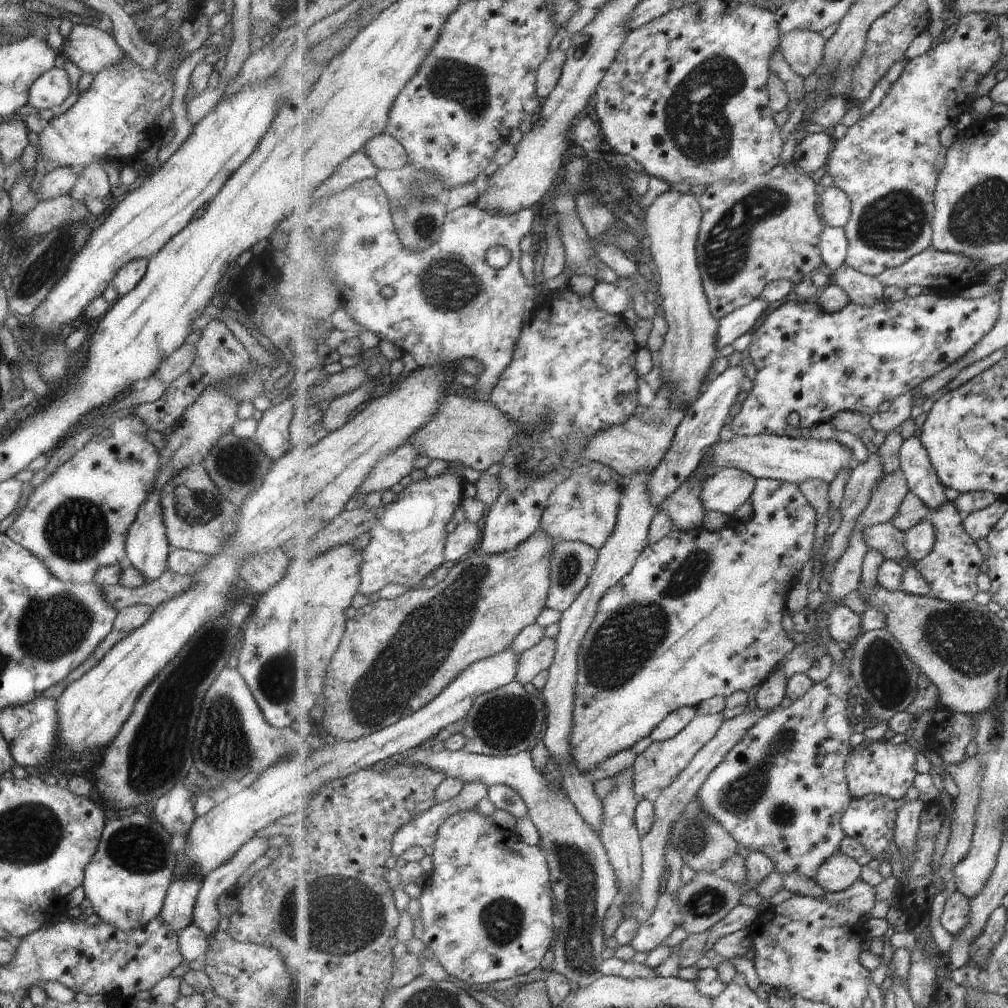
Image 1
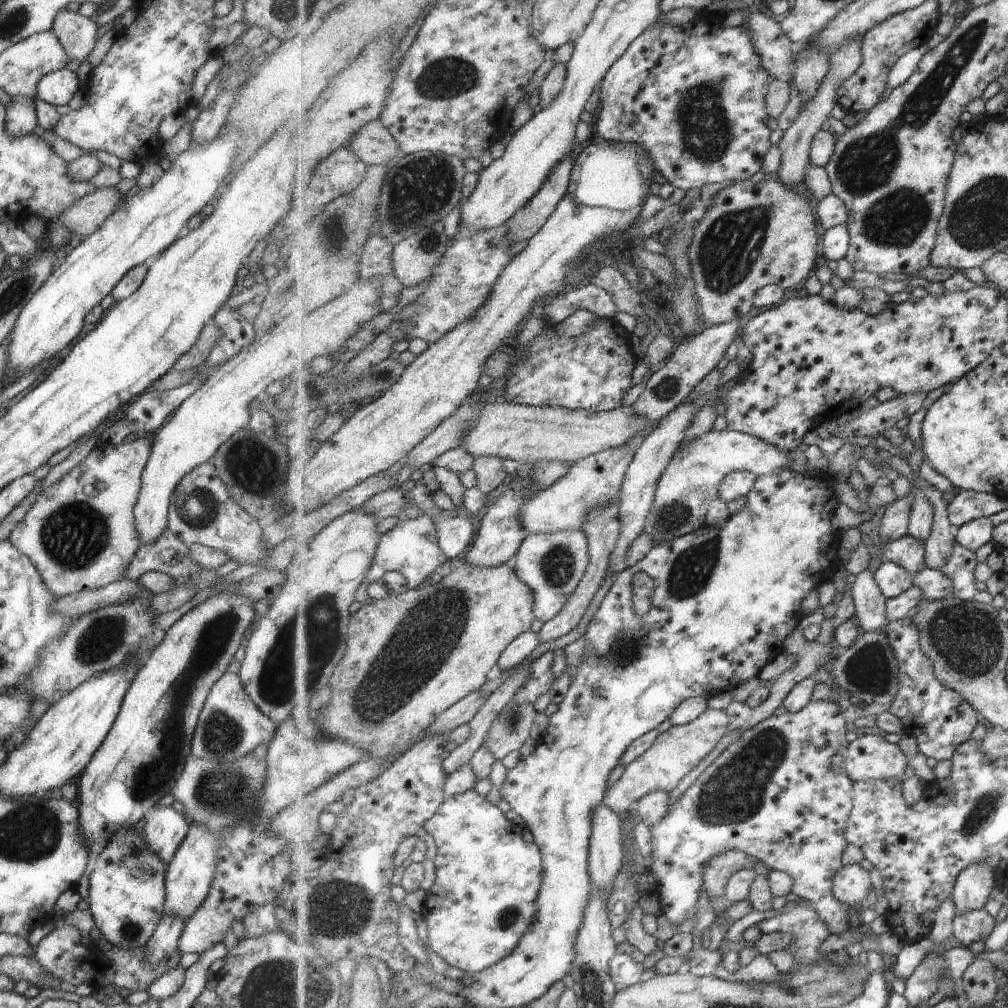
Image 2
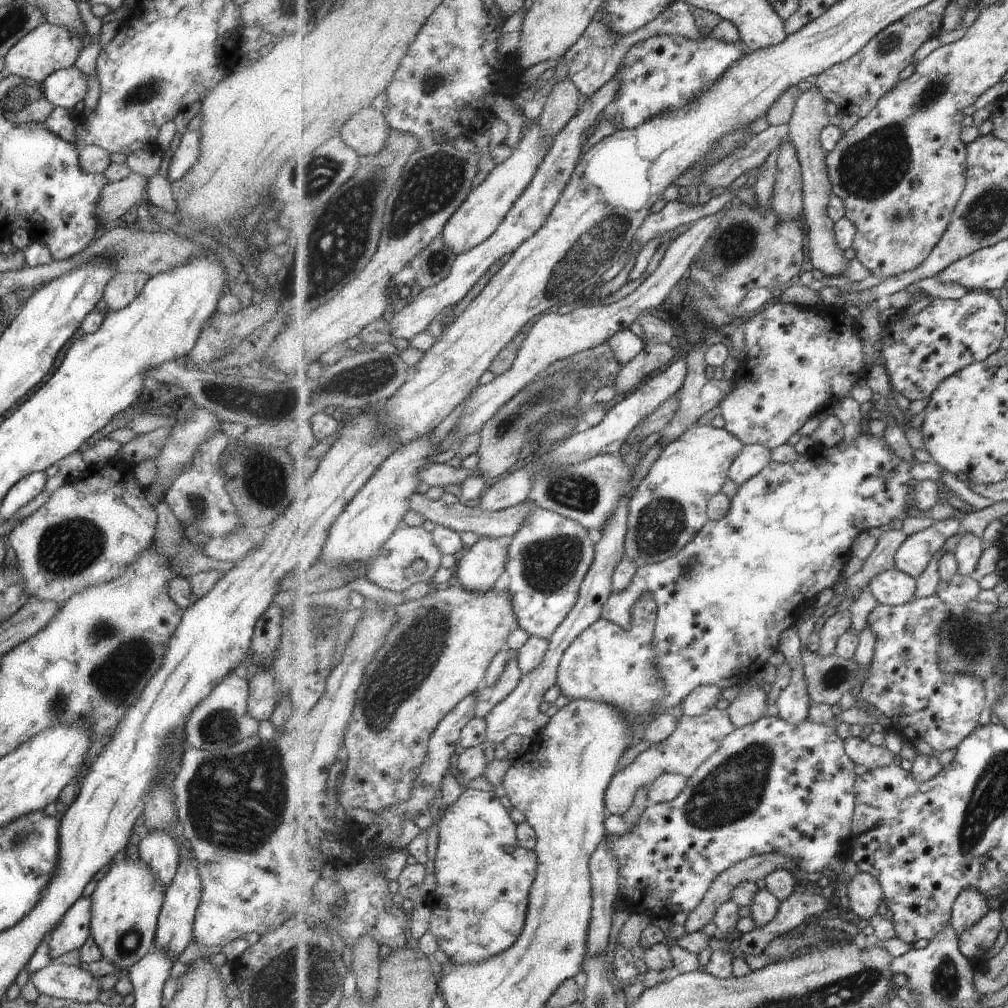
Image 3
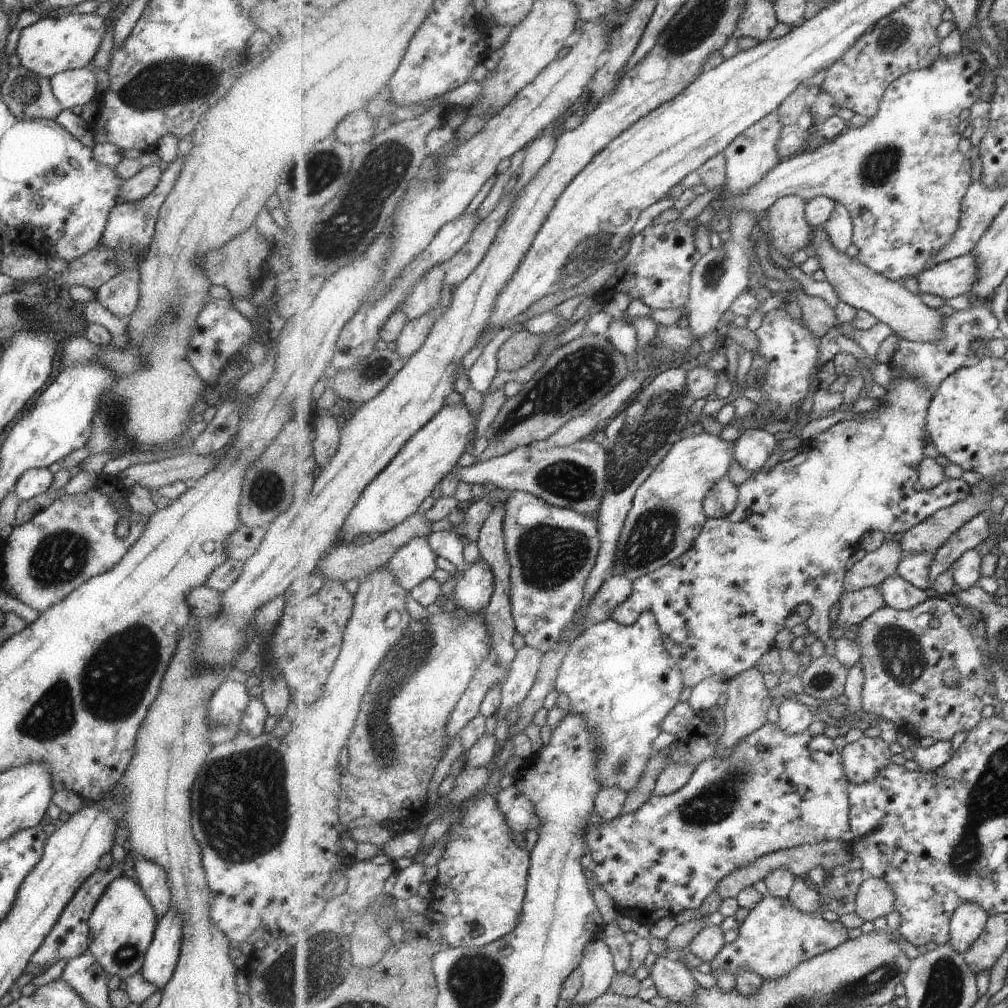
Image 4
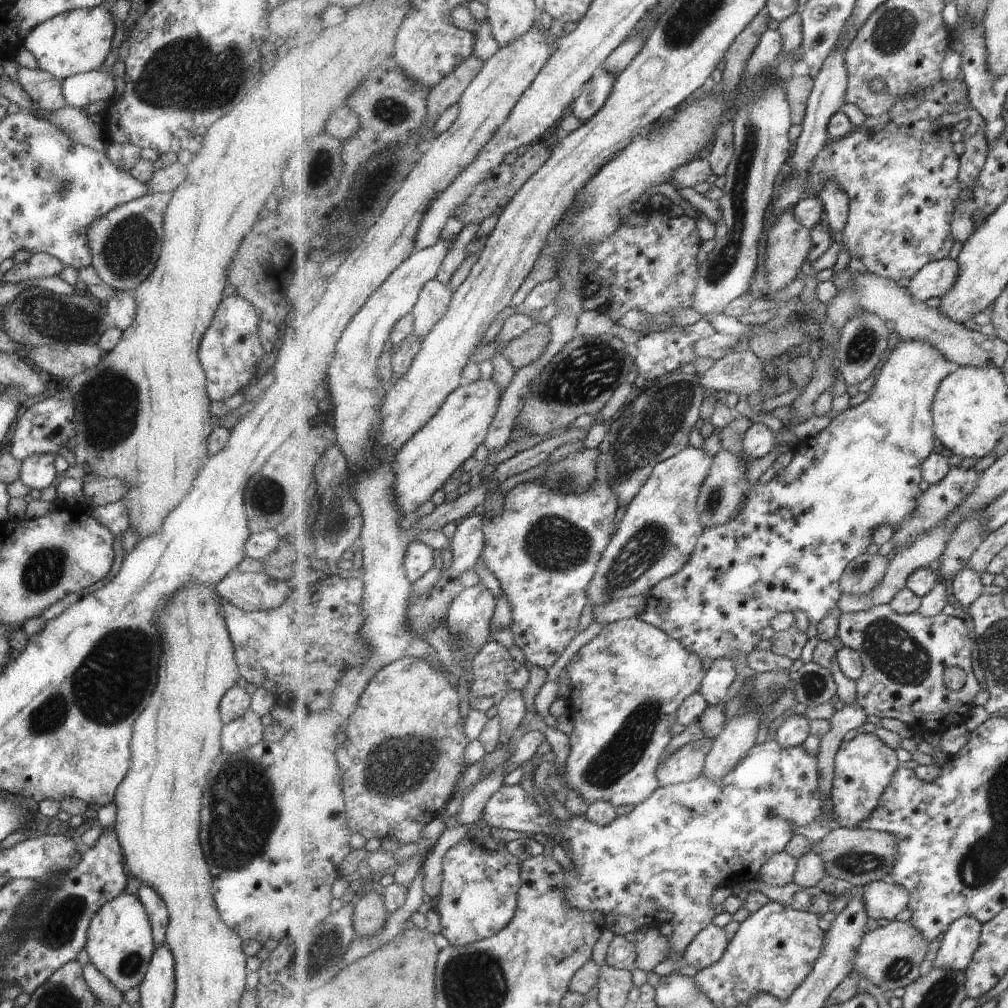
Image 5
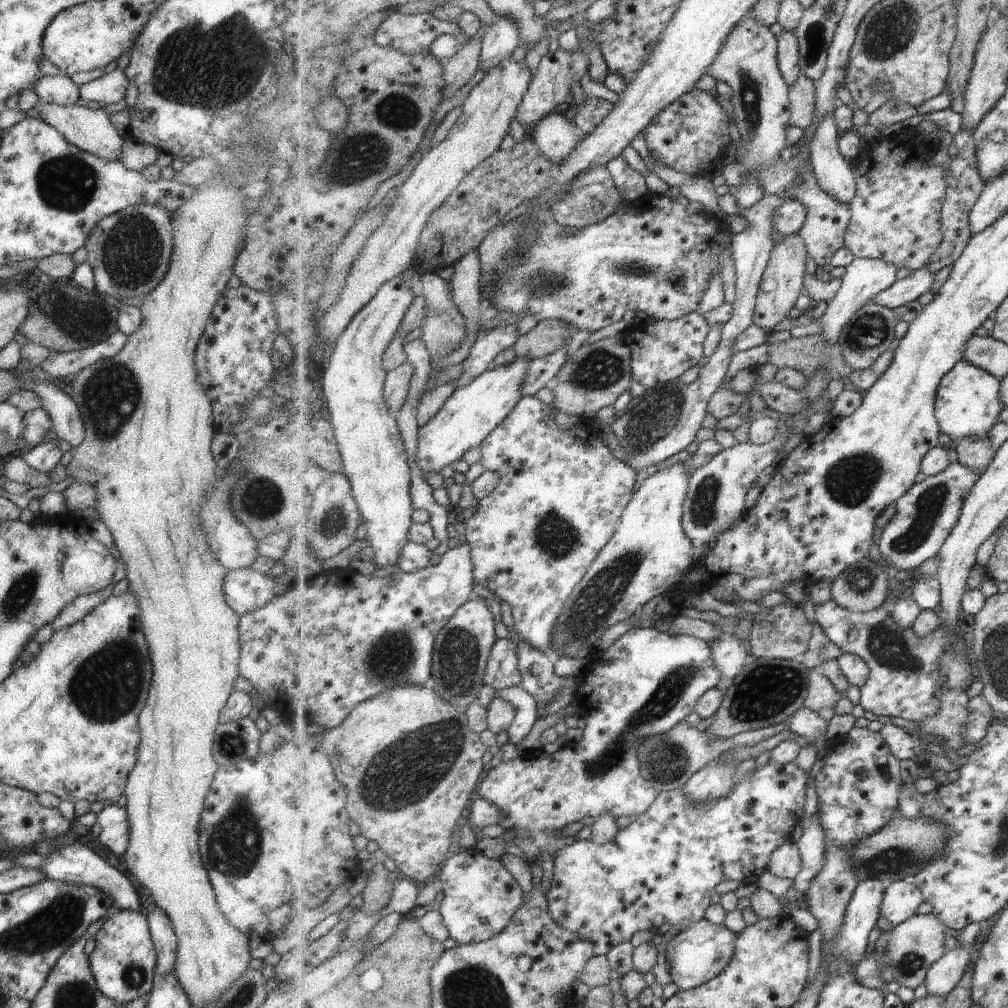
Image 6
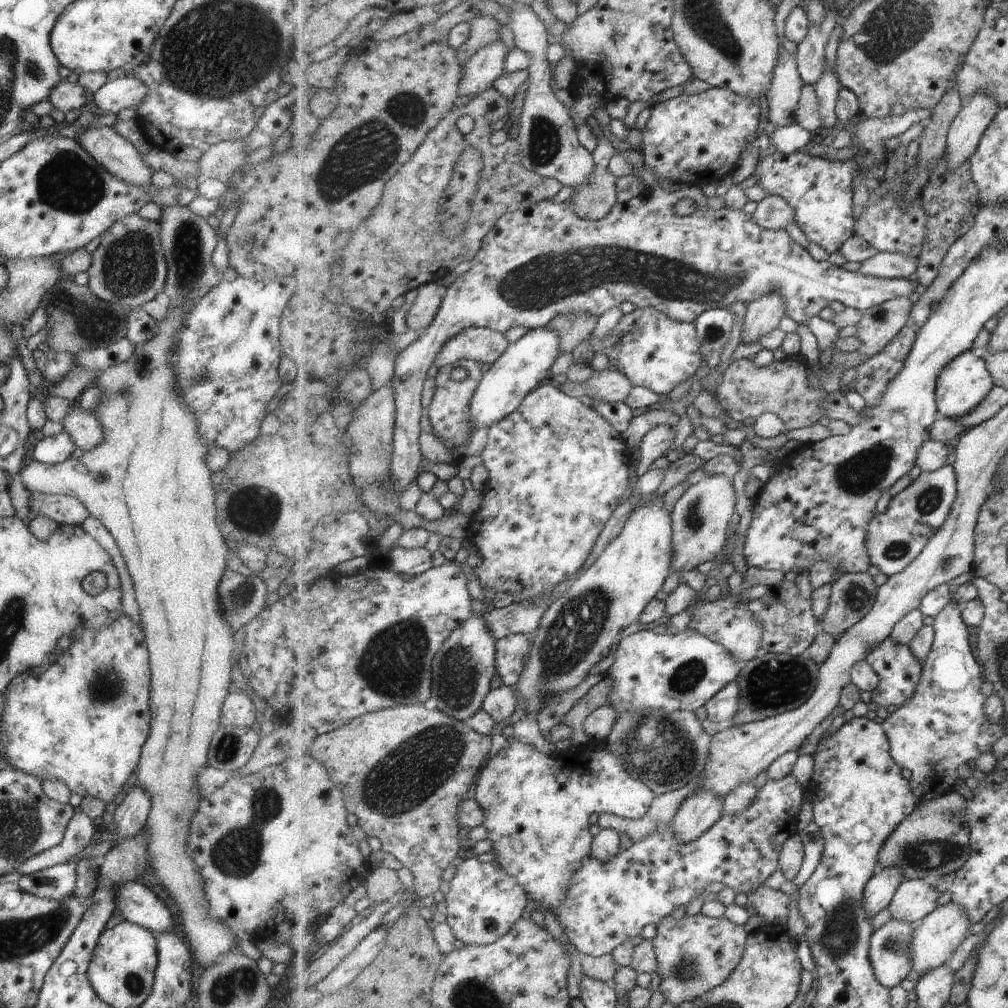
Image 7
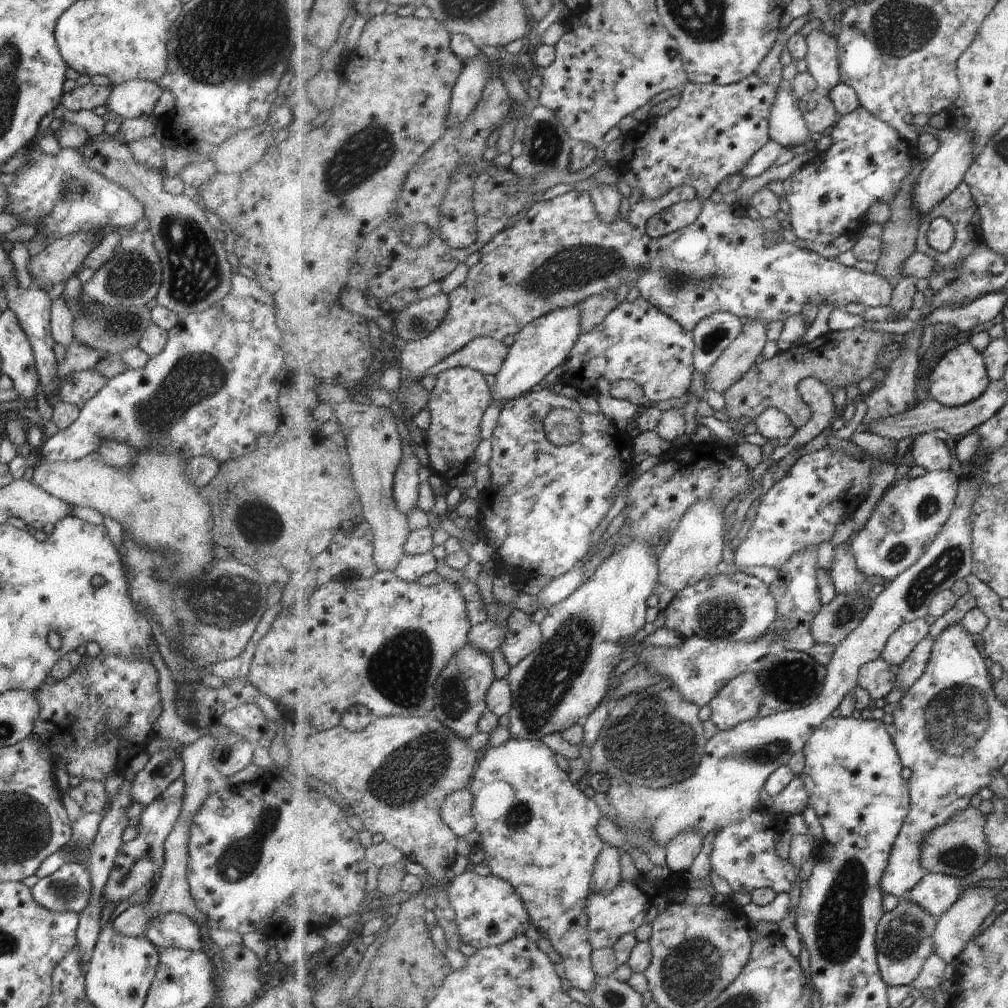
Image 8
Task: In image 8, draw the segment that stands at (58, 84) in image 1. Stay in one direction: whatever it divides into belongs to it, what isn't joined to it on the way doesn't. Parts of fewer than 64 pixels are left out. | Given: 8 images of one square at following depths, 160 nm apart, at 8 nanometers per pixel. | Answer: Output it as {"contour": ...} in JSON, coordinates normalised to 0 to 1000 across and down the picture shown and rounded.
{"contour":[[[128,78],[111,85],[104,107],[111,109],[121,118],[151,114],[150,109],[160,95],[160,87],[154,80]]]}

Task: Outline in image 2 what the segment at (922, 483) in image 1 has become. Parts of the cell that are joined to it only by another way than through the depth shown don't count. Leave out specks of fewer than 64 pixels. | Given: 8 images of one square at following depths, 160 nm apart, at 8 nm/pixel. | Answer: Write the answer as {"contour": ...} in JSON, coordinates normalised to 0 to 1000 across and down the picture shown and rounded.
{"contour":[[[923,481],[915,485],[927,502],[927,523],[919,536],[919,559],[923,564],[936,563],[948,541],[947,522],[941,516],[942,506],[934,486]]]}

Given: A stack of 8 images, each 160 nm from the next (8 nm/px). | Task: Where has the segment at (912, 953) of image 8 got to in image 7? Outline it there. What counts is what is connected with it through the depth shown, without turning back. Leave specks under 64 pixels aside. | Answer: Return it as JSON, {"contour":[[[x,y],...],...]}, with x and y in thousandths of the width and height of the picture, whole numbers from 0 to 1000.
{"contour":[[[884,911],[867,924],[863,933],[863,953],[871,973],[881,981],[891,979],[905,966],[904,938],[908,917]]]}

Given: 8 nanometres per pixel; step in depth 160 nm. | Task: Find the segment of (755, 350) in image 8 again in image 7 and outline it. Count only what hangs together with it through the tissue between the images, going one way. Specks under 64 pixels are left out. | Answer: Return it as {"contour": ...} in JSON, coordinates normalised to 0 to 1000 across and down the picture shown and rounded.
{"contour":[[[766,290],[740,304],[740,312],[735,318],[734,331],[737,341],[747,341],[773,325],[773,319],[780,313],[780,300],[776,293]]]}

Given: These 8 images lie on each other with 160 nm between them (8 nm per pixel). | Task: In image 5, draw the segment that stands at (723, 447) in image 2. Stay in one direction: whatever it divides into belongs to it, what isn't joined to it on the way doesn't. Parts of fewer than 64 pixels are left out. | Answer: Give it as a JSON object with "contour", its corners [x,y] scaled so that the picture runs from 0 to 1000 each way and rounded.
{"contour":[[[684,441],[677,449],[650,461],[648,470],[636,483],[634,490],[617,506],[613,525],[605,541],[594,557],[593,567],[582,584],[582,591],[587,605],[600,600],[603,594],[617,594],[639,590],[650,583],[657,575],[672,569],[685,557],[691,544],[693,535],[700,525],[690,510],[690,498],[697,477],[708,460],[708,453],[695,444]]]}

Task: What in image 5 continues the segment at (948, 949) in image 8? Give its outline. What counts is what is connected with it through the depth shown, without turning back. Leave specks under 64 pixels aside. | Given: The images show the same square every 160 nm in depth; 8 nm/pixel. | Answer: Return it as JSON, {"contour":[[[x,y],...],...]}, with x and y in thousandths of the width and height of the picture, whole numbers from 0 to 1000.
{"contour":[[[884,914],[878,920],[870,920],[856,929],[855,938],[848,950],[844,968],[861,970],[876,985],[890,980],[898,982],[912,970],[912,958],[918,951],[925,949],[922,944],[922,933],[916,931],[916,925],[910,923],[904,914]]]}

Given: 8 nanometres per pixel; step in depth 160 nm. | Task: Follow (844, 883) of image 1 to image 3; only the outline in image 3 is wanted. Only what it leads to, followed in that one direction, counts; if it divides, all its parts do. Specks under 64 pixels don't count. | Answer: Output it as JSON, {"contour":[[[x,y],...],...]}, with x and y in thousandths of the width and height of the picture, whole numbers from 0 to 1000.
{"contour":[[[850,865],[842,875],[841,883],[844,907],[861,914],[879,893],[872,873],[860,865]]]}

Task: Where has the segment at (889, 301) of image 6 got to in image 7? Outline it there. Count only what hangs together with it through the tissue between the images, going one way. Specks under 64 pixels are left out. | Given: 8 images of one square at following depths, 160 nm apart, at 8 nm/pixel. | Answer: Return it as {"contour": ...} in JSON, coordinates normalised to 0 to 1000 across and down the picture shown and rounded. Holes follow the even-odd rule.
{"contour":[[[678,183],[670,189],[657,186],[640,187],[624,200],[612,200],[608,208],[594,218],[576,216],[564,198],[553,201],[541,197],[510,211],[503,211],[485,229],[479,237],[477,248],[467,259],[467,266],[440,288],[438,306],[430,321],[395,353],[388,379],[394,400],[388,470],[393,475],[391,479],[397,491],[402,490],[404,484],[414,476],[416,462],[420,458],[416,431],[422,407],[419,389],[425,376],[424,369],[432,361],[438,346],[457,328],[467,324],[483,324],[503,331],[509,323],[533,326],[544,322],[551,314],[566,311],[583,310],[594,314],[620,299],[627,300],[631,306],[648,305],[671,318],[689,321],[691,314],[699,309],[723,306],[729,300],[738,300],[742,304],[756,293],[766,290],[773,291],[779,297],[781,315],[791,321],[801,321],[805,314],[812,314],[826,300],[859,309],[885,296],[901,294],[908,289],[911,281],[844,270],[824,262],[821,257],[809,258],[779,227],[757,226],[736,207],[719,204],[707,208],[701,202],[699,191],[688,183]],[[676,196],[685,196],[689,200],[688,212],[680,215],[668,212],[668,204]]]}

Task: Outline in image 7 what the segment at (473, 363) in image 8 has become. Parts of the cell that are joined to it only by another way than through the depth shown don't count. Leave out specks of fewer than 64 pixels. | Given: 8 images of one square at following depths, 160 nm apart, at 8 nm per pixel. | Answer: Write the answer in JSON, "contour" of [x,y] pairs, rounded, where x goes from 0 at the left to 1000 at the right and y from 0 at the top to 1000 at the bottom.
{"contour":[[[467,324],[447,336],[438,346],[430,362],[437,366],[459,356],[488,362],[505,345],[505,337],[501,337],[498,329],[483,324]]]}

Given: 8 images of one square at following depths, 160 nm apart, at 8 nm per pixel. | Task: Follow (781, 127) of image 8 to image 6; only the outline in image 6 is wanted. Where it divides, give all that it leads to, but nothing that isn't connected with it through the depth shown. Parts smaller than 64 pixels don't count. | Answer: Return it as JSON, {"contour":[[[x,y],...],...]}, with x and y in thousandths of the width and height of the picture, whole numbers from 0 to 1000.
{"contour":[[[777,30],[772,40],[773,68],[780,81],[787,84],[797,73],[794,67],[794,43],[789,31],[783,30]]]}

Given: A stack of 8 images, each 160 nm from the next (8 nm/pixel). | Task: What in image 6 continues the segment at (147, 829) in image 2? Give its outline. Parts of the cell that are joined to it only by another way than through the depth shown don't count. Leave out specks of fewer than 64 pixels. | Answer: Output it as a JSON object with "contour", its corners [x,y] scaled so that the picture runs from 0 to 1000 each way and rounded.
{"contour":[[[154,898],[152,903],[144,904],[148,929],[155,945],[153,965],[164,966],[172,963],[174,954],[174,929],[167,910]]]}

